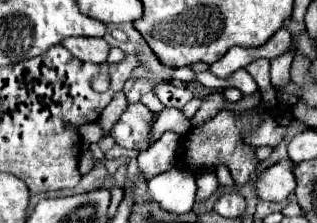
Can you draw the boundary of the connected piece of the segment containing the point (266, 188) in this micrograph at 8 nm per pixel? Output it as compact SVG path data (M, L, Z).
M283 161L267 171L263 171L257 179L255 191L265 201L283 201L295 191L295 177L293 177L293 163Z

